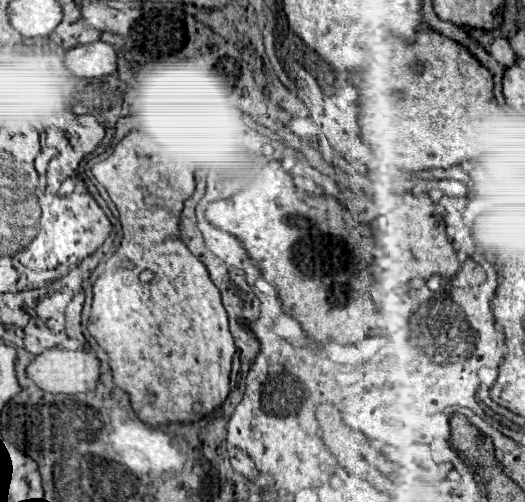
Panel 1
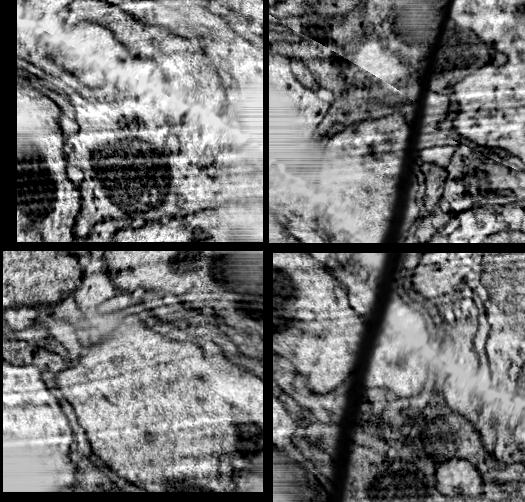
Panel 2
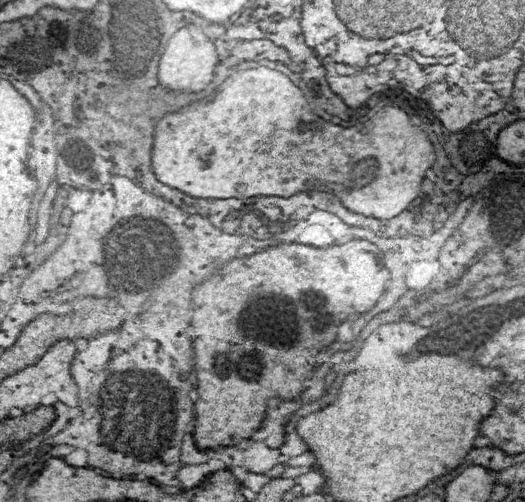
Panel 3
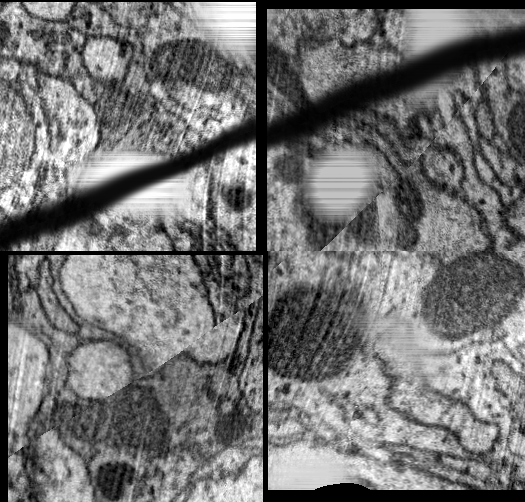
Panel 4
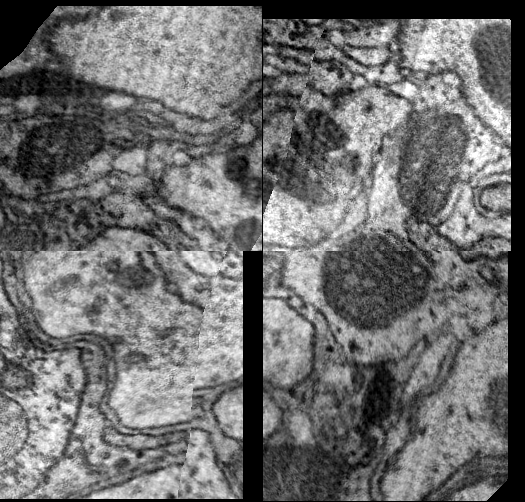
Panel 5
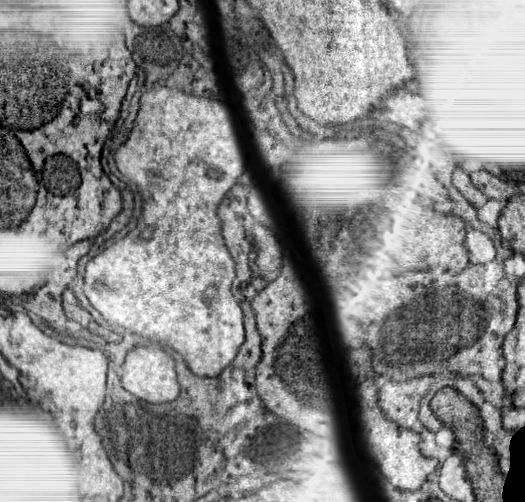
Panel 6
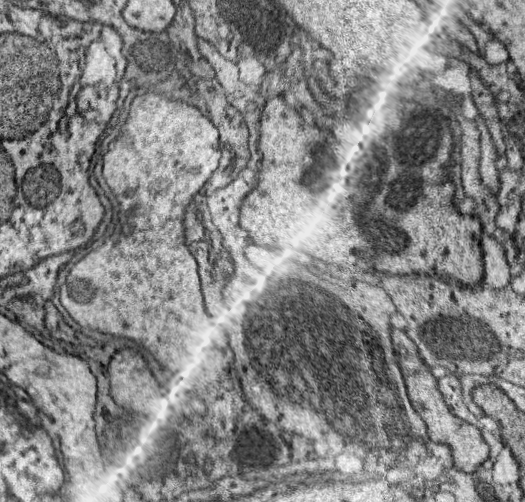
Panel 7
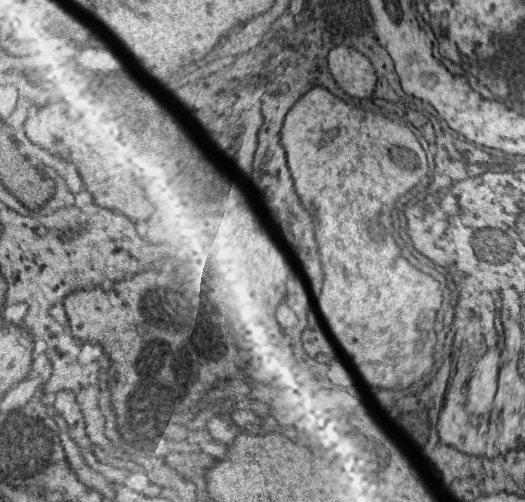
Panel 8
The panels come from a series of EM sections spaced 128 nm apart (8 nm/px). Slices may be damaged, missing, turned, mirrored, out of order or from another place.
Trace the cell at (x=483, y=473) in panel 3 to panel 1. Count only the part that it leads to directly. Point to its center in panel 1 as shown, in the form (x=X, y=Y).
(x=472, y=0)

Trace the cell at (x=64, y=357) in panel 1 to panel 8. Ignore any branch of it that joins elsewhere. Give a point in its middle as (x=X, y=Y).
(x=352, y=72)

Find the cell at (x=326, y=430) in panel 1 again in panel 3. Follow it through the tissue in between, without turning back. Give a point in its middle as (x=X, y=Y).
(x=91, y=317)

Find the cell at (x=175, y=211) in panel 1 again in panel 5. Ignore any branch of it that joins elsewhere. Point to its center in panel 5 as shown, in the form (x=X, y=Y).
(x=206, y=334)

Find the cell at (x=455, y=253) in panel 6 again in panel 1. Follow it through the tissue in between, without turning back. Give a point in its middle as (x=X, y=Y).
(x=339, y=280)

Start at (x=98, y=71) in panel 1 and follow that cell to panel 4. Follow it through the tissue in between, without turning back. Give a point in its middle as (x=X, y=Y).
(x=107, y=59)

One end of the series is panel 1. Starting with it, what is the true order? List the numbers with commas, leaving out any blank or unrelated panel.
1, 2, 3, 4, 5, 6, 7, 8

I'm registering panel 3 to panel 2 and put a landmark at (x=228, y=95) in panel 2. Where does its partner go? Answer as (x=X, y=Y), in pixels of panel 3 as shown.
(x=93, y=280)

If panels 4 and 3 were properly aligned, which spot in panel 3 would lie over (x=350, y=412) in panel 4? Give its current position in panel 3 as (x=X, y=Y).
(x=41, y=298)

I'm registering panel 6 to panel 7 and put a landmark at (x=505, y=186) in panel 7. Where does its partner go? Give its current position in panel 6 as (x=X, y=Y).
(x=490, y=188)

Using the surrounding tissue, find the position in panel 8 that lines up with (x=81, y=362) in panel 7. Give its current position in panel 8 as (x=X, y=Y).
(x=403, y=92)

